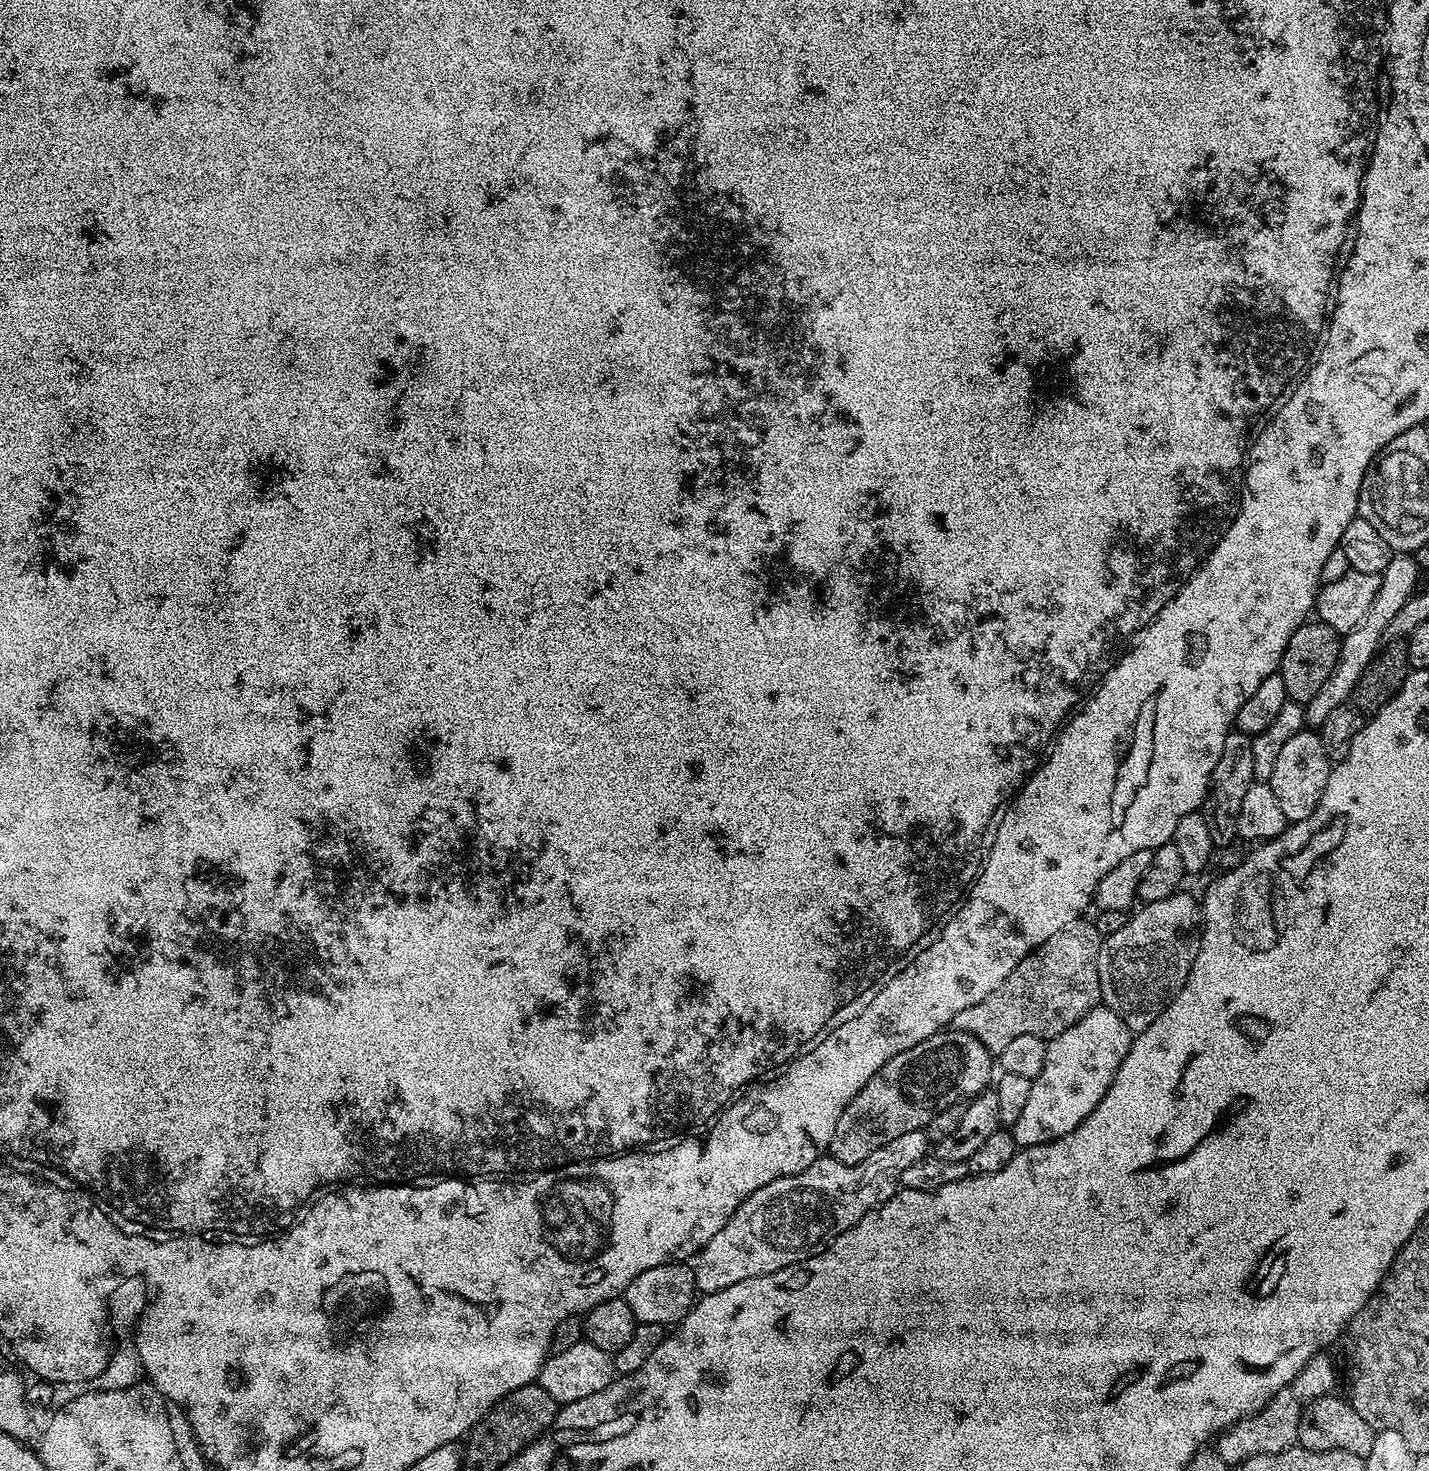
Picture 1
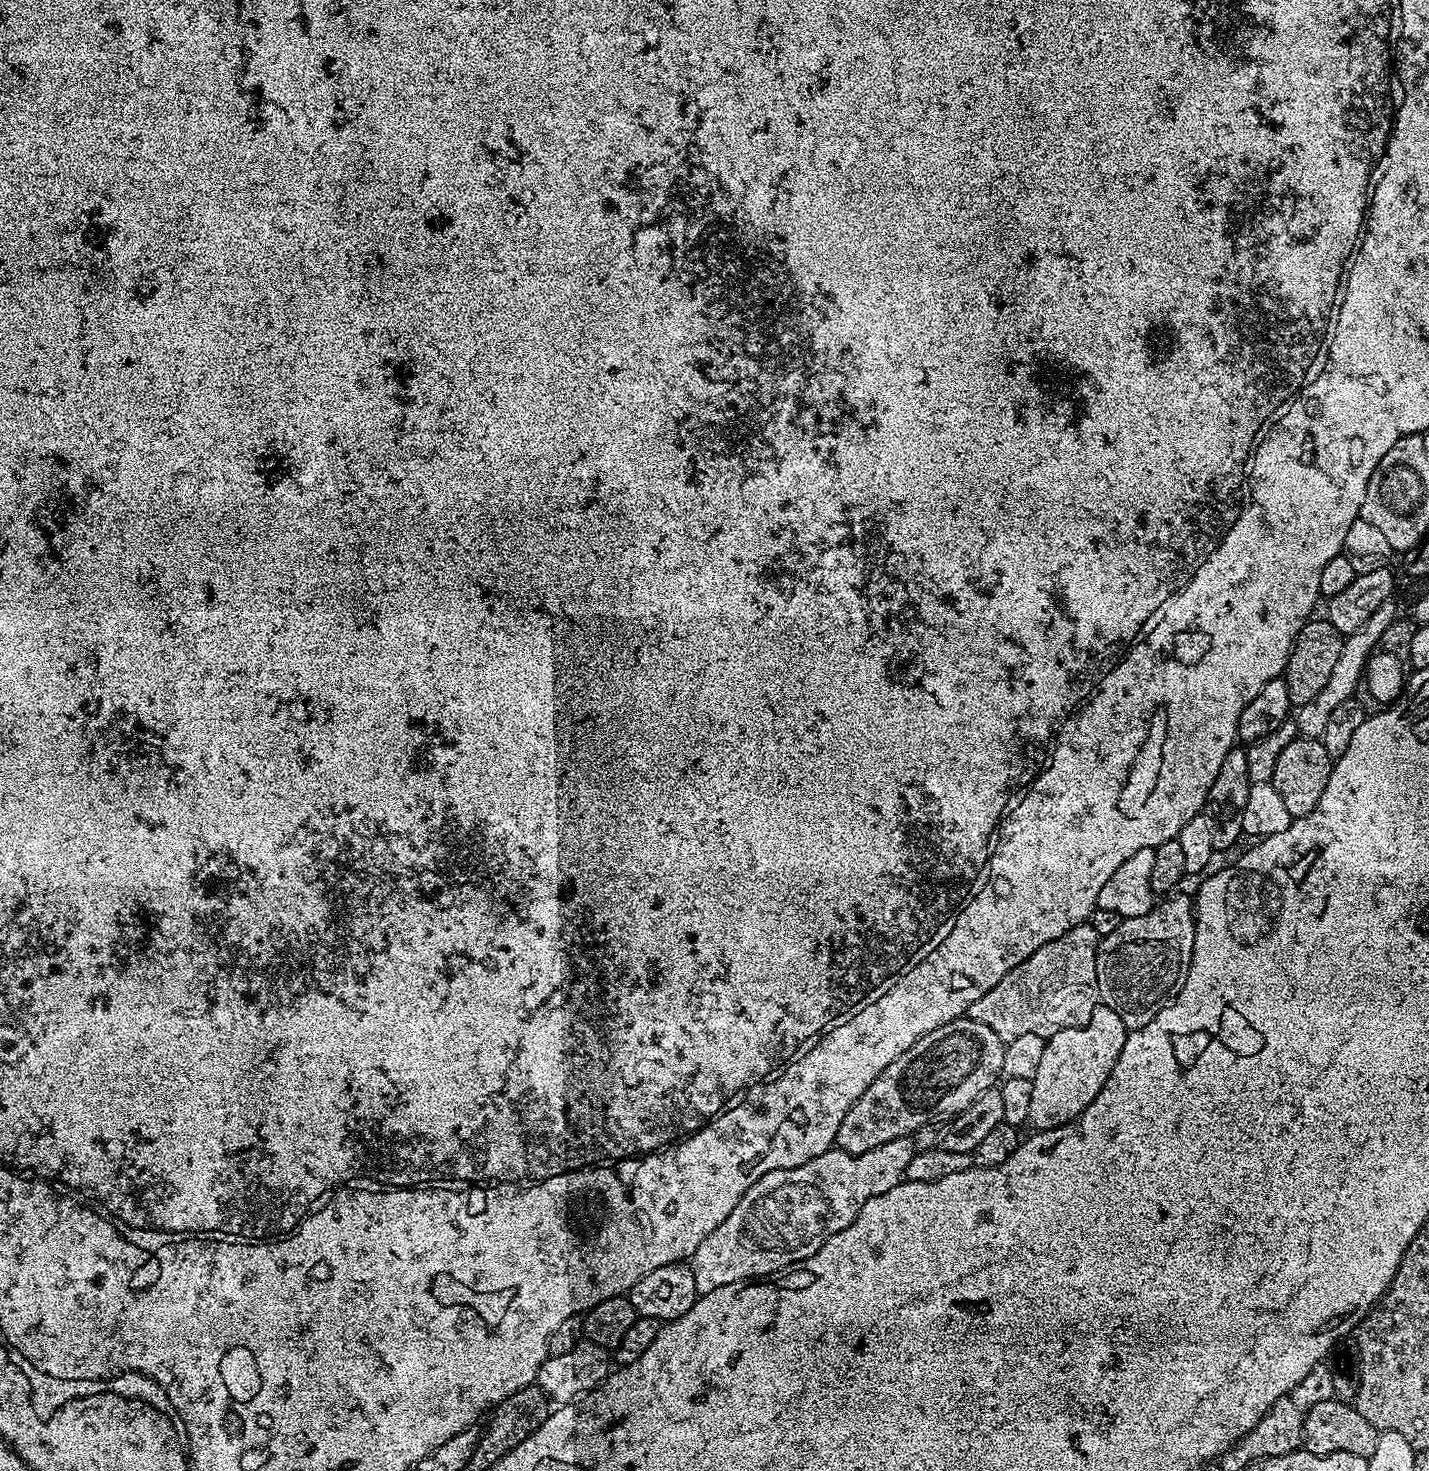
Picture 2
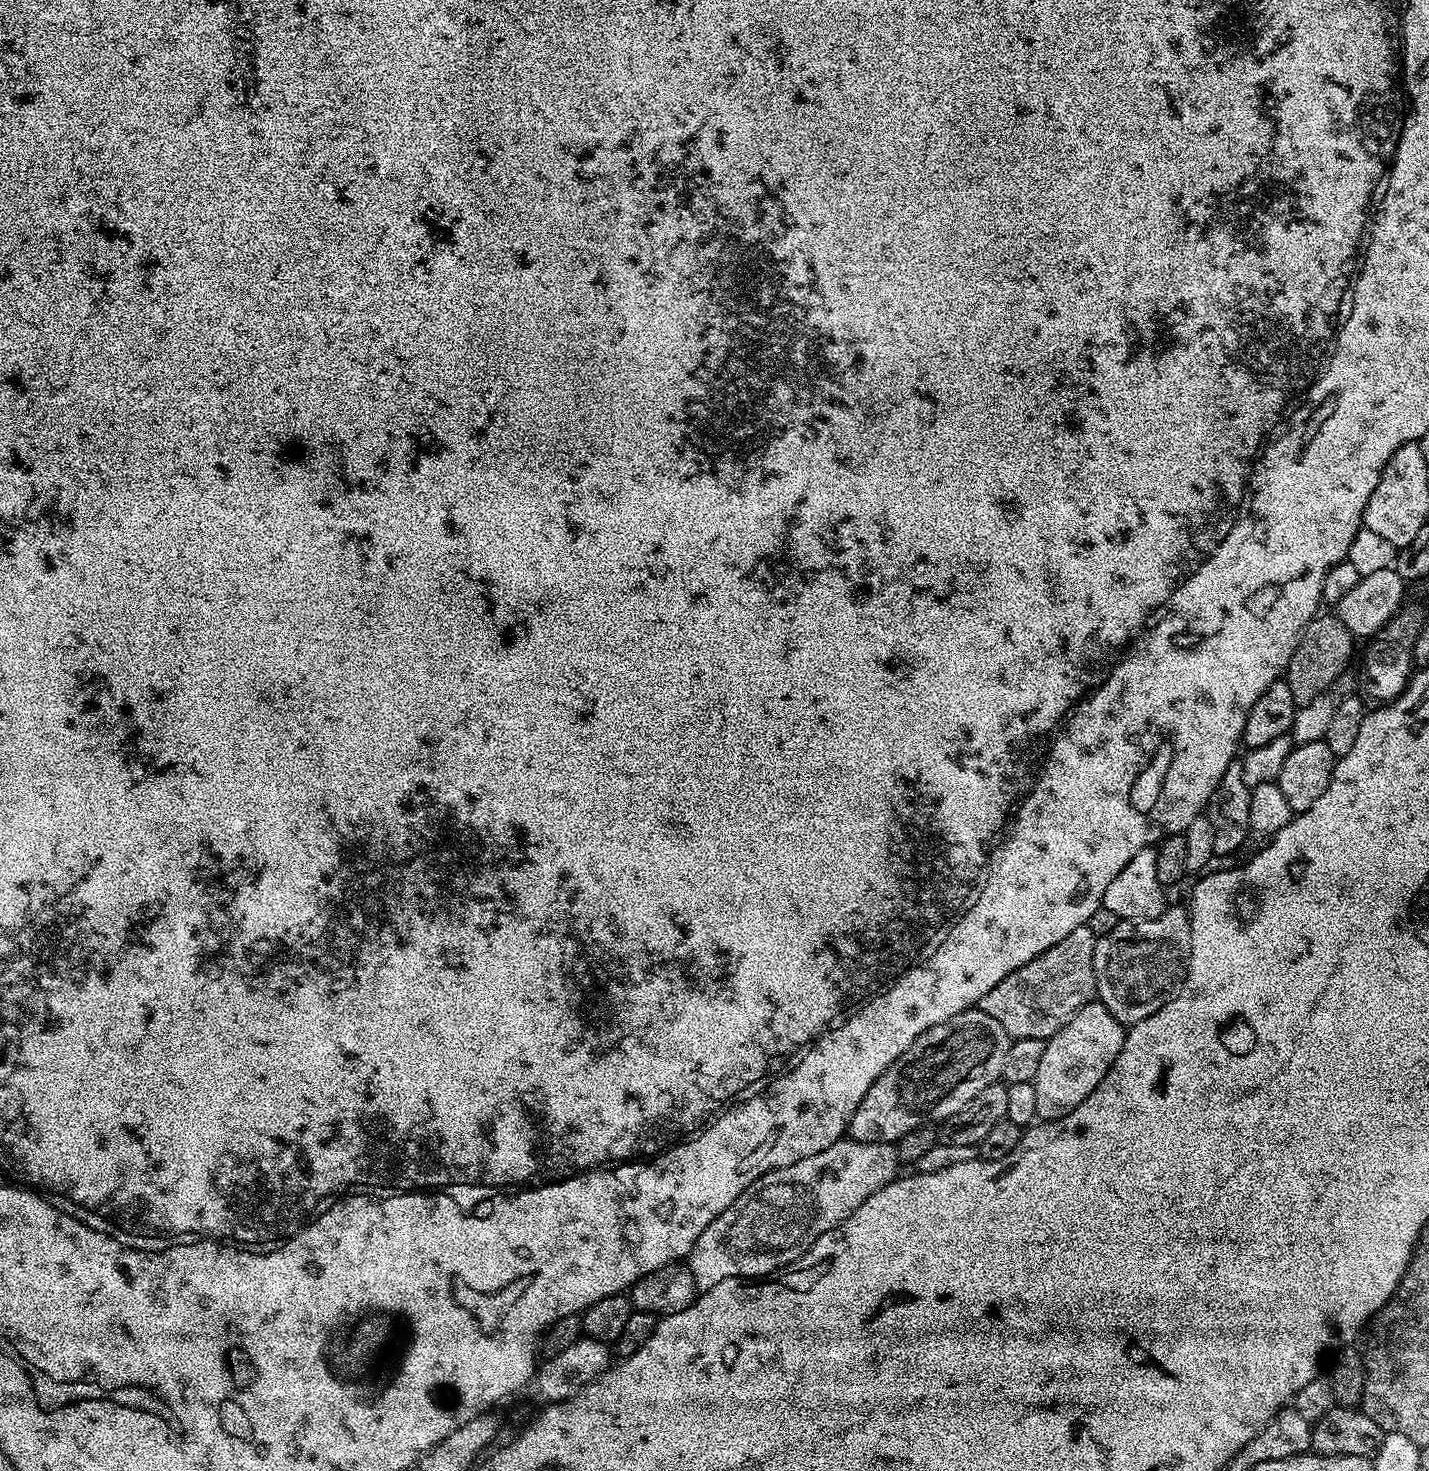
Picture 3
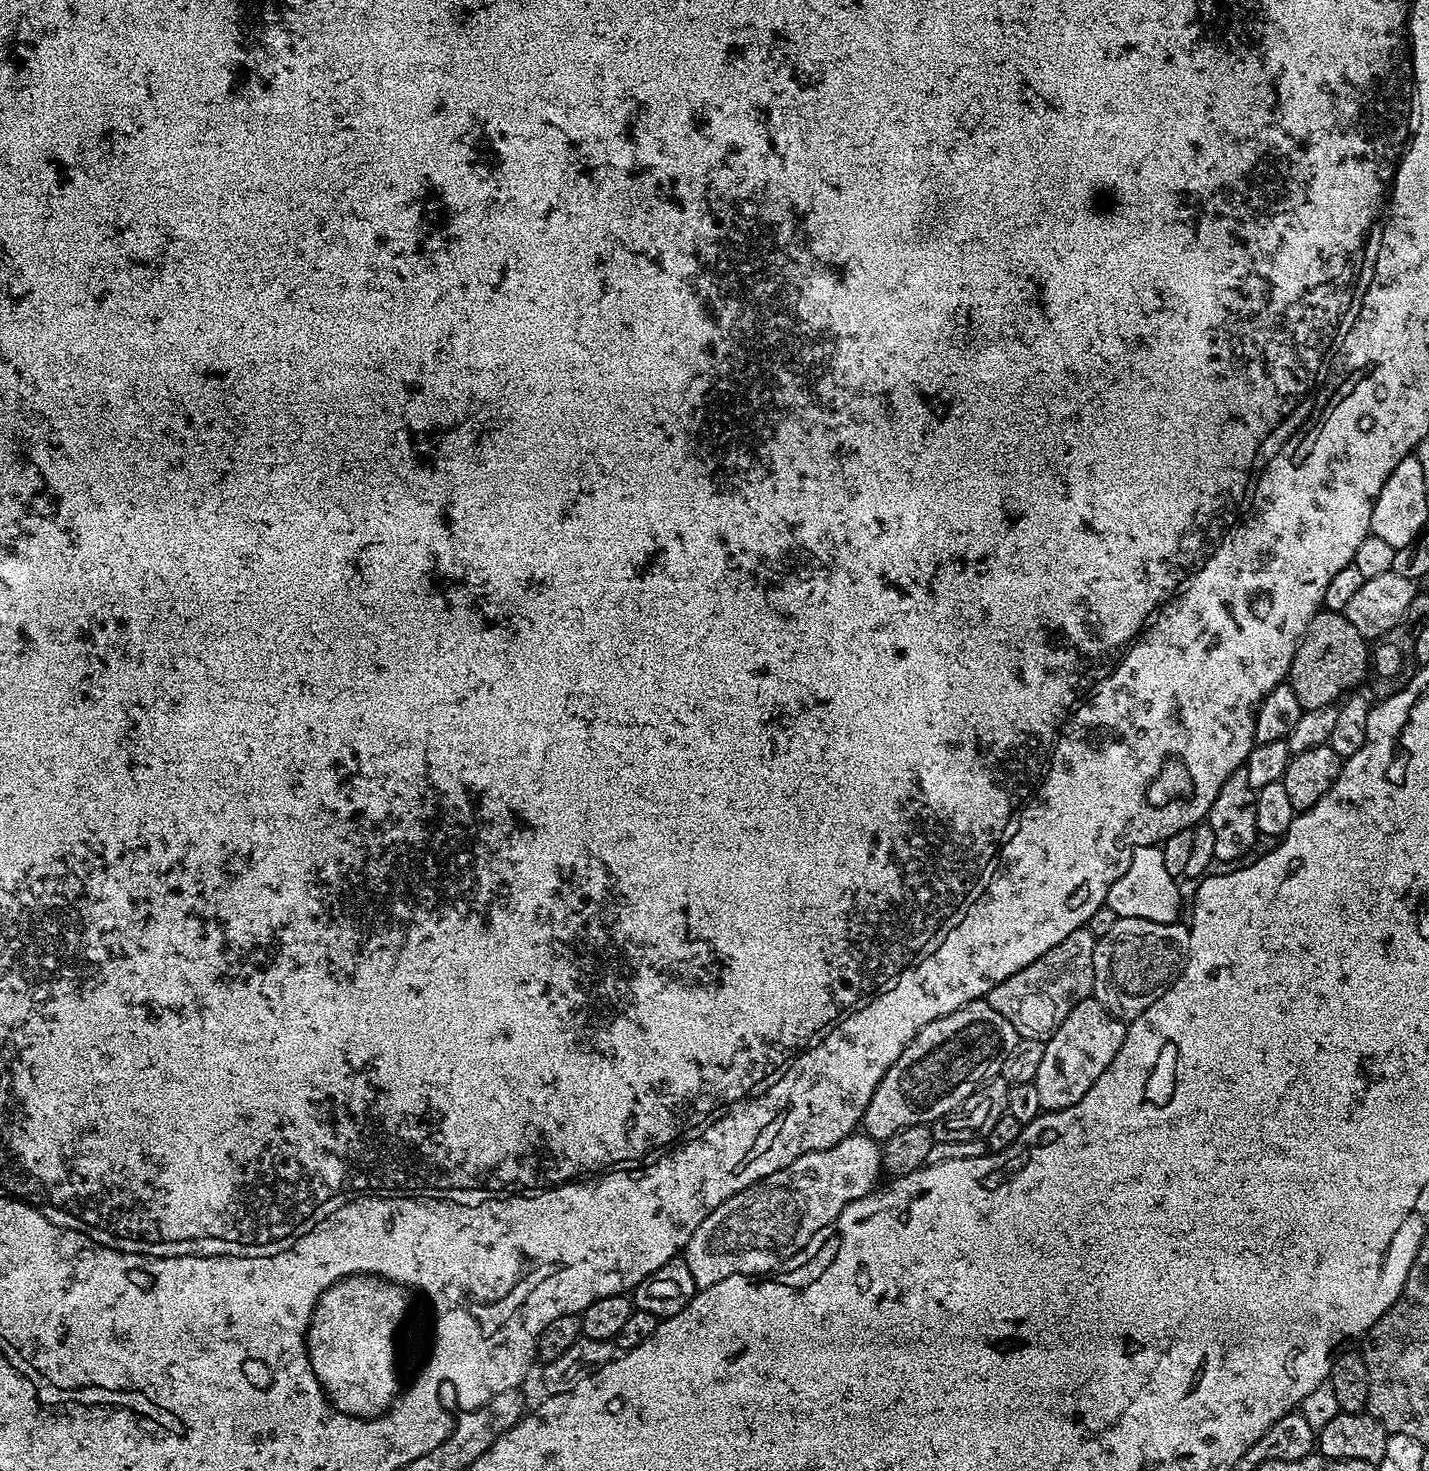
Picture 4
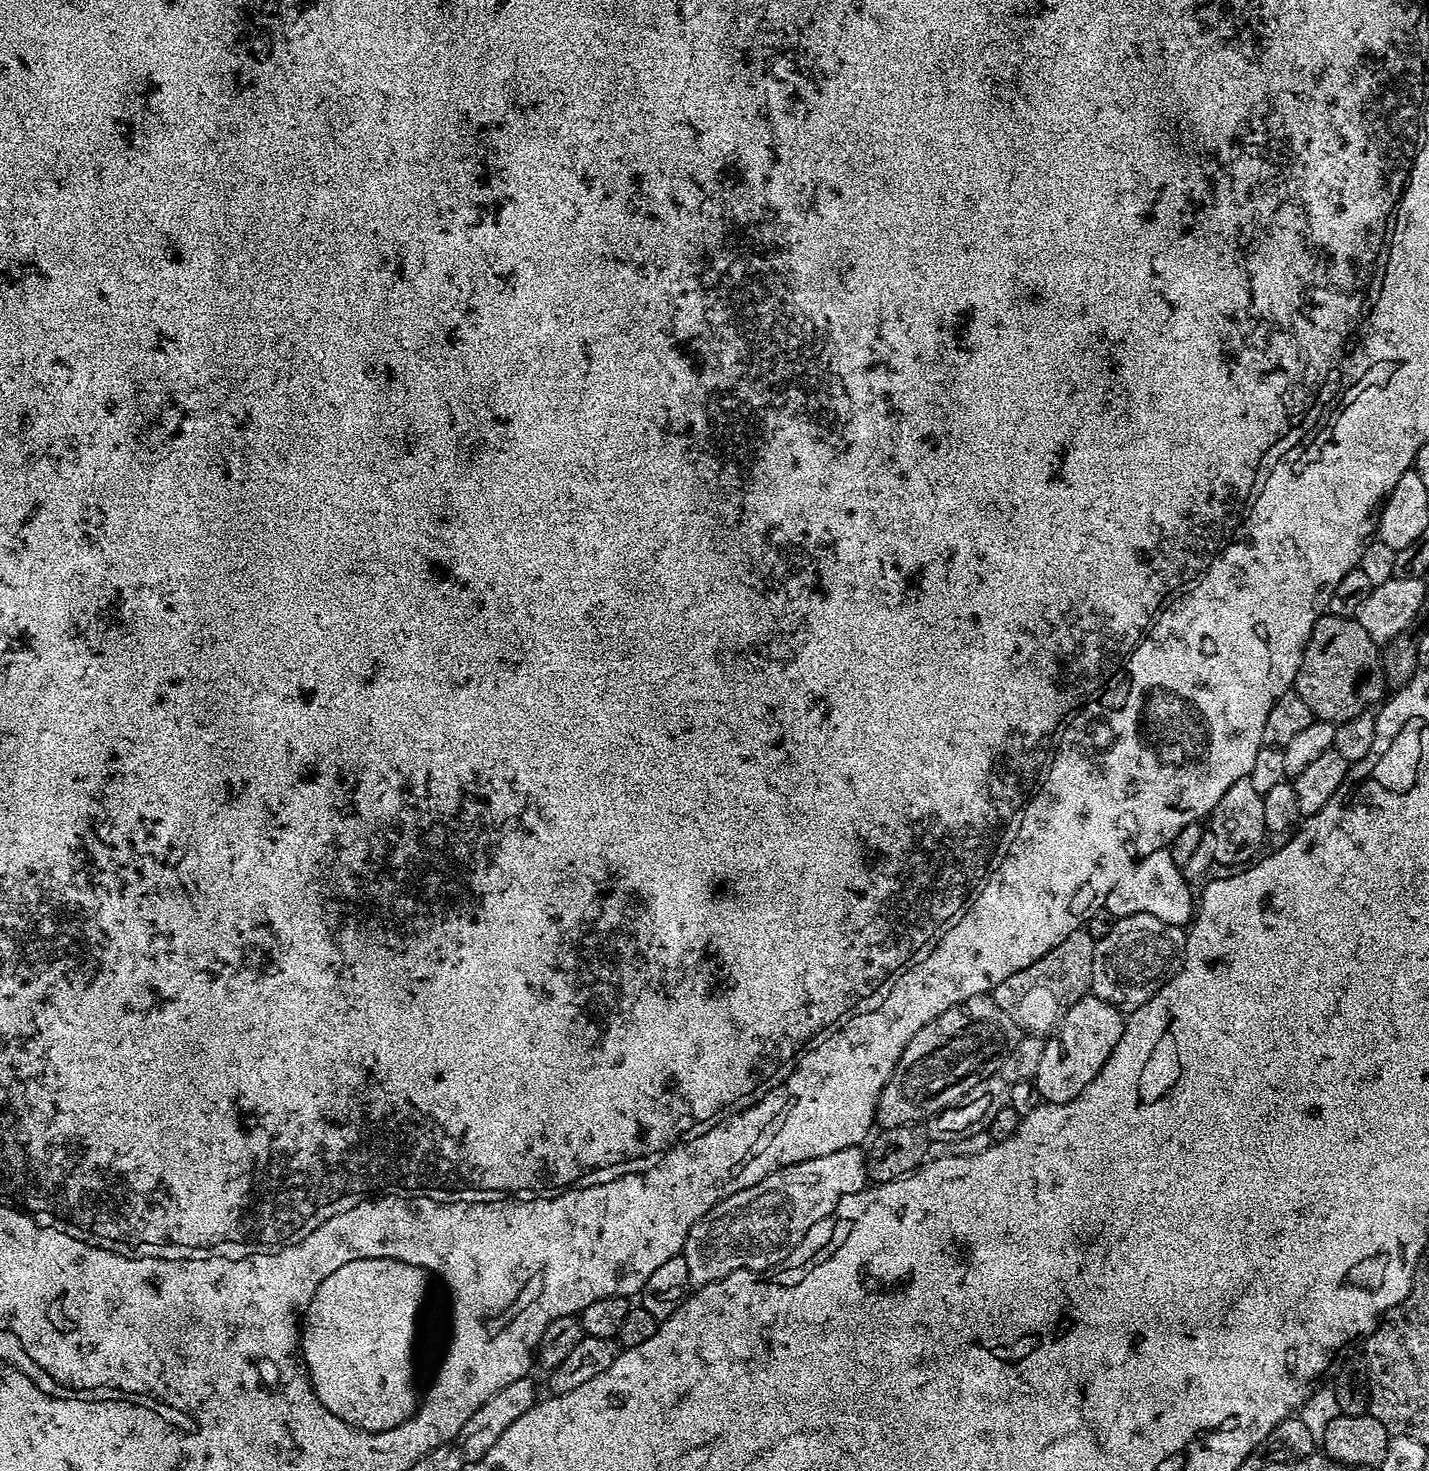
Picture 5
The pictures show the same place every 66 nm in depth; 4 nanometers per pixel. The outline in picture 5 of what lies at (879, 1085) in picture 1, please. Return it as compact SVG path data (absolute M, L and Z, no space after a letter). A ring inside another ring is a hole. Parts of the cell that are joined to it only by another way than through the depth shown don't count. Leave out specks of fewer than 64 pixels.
M991 995L971 996L960 1004L950 1006L950 1010L934 1018L934 1022L922 1026L922 1030L918 1030L918 1034L910 1038L902 1058L898 1058L898 1066L894 1066L894 1074L890 1074L878 1098L875 1123L881 1129L897 1128L903 1124L927 1121L937 1116L942 1109L952 1107L971 1088L978 1086L978 1082L999 1073L1002 1062L1006 1062L1010 1050L1018 1046L1021 1035L1018 1025L1001 1010L998 1002L994 1002Z

